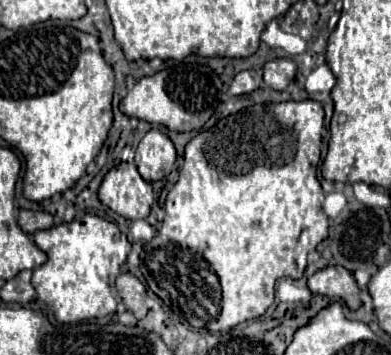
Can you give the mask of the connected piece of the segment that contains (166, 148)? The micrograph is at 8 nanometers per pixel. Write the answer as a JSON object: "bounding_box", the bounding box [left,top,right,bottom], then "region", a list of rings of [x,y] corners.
{"bounding_box":[135,130,175,182],"region":[[[149,130],[137,146],[135,164],[145,182],[167,178],[175,164],[175,146],[169,136],[159,130]]]}

